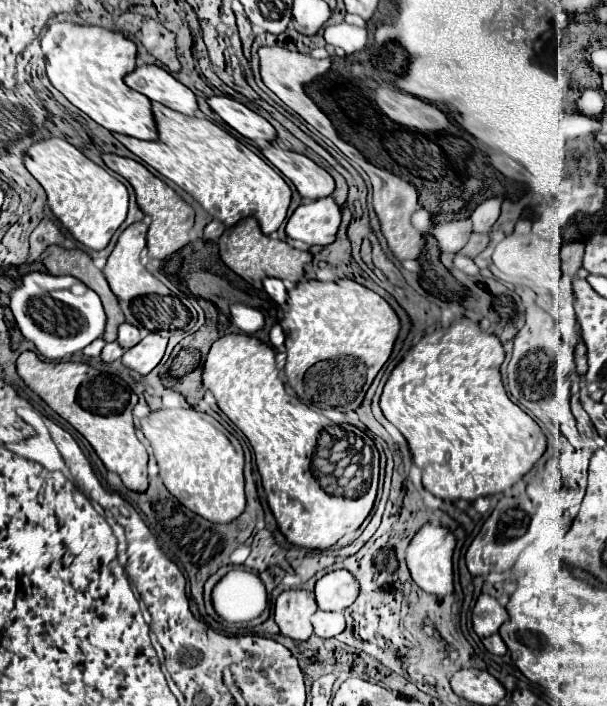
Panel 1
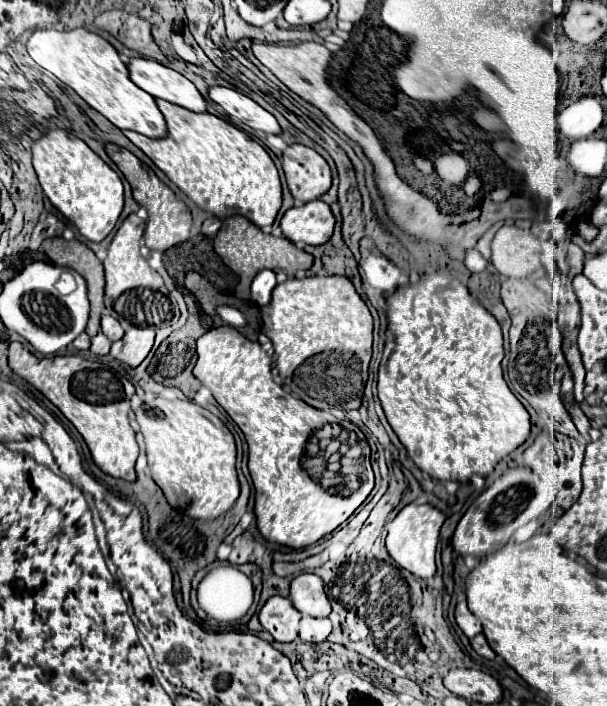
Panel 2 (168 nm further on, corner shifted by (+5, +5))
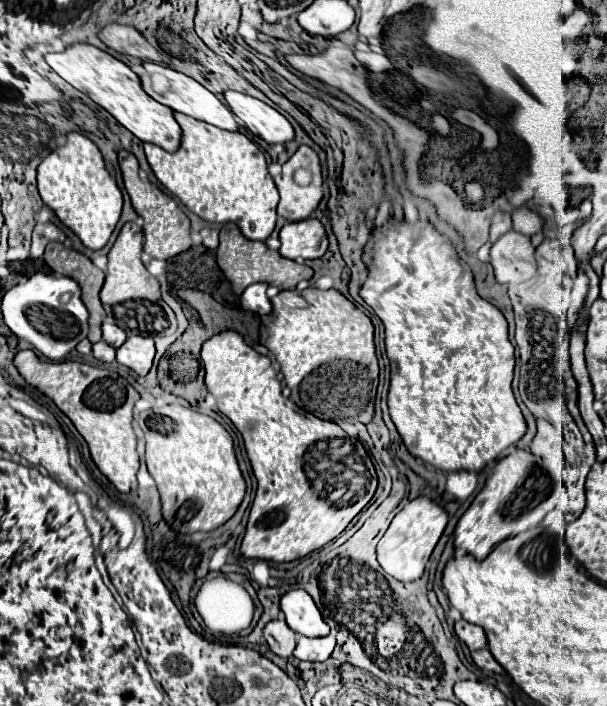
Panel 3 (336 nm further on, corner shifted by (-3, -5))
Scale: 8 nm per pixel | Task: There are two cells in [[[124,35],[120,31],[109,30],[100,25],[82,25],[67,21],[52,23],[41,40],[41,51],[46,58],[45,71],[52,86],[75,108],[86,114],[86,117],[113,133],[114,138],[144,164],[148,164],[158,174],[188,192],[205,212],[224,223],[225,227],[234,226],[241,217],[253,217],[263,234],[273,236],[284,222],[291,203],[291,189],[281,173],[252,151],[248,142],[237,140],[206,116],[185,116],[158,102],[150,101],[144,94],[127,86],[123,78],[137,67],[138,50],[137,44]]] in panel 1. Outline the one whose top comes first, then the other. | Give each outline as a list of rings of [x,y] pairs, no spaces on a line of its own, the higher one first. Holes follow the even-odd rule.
[[[67,21],[54,22],[43,34],[41,40],[41,51],[46,58],[45,71],[52,86],[57,88],[75,108],[99,126],[111,133],[123,134],[139,140],[155,141],[158,133],[150,99],[132,90],[123,79],[137,67],[136,56],[138,56],[137,44],[124,35],[120,31],[109,30],[100,25],[82,25]]]
[[[153,101],[151,109],[157,140],[139,140],[117,133],[113,133],[114,138],[144,164],[188,192],[225,227],[234,226],[241,217],[253,217],[263,234],[273,236],[284,222],[291,203],[291,189],[281,173],[252,151],[248,142],[237,140],[206,116],[185,116]]]

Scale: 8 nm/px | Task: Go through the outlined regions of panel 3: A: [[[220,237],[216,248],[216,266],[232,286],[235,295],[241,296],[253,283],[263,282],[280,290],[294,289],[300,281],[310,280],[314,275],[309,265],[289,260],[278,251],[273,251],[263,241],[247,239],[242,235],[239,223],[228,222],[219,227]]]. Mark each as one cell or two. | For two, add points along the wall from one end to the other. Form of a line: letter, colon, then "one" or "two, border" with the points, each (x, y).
A: one

